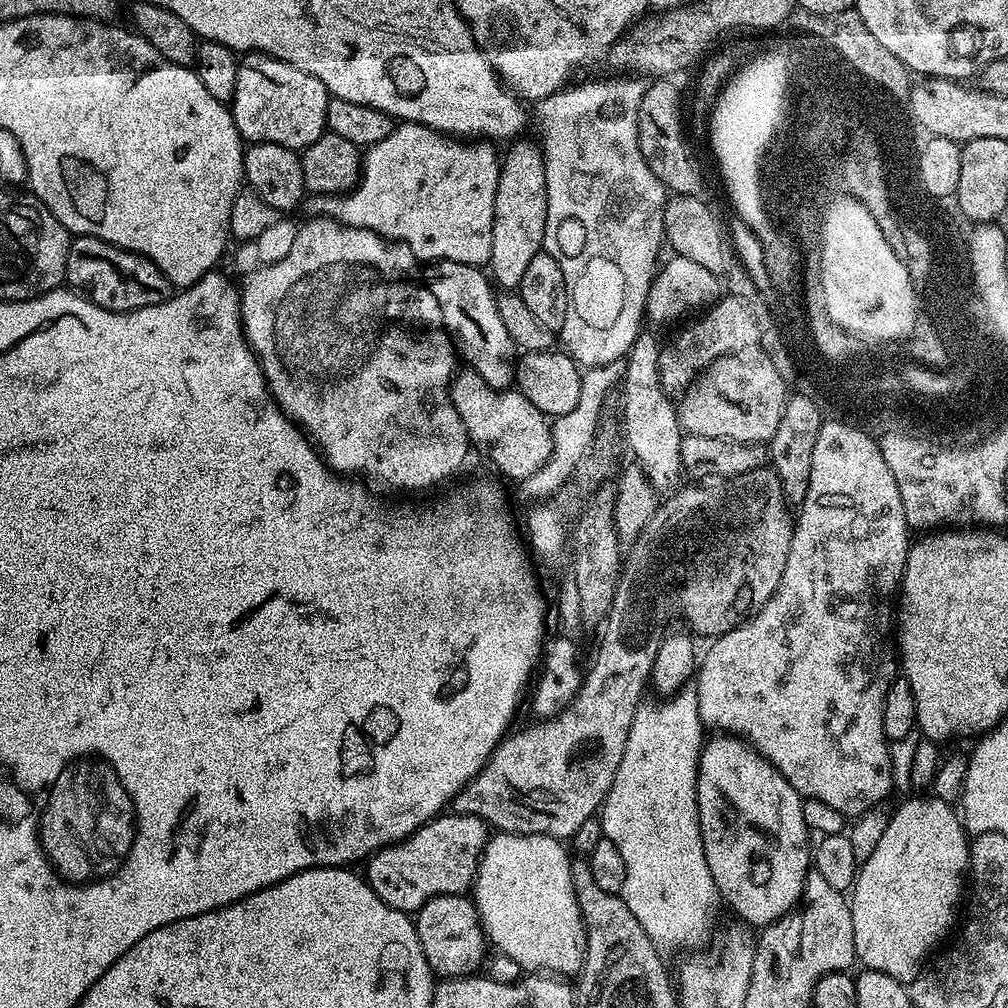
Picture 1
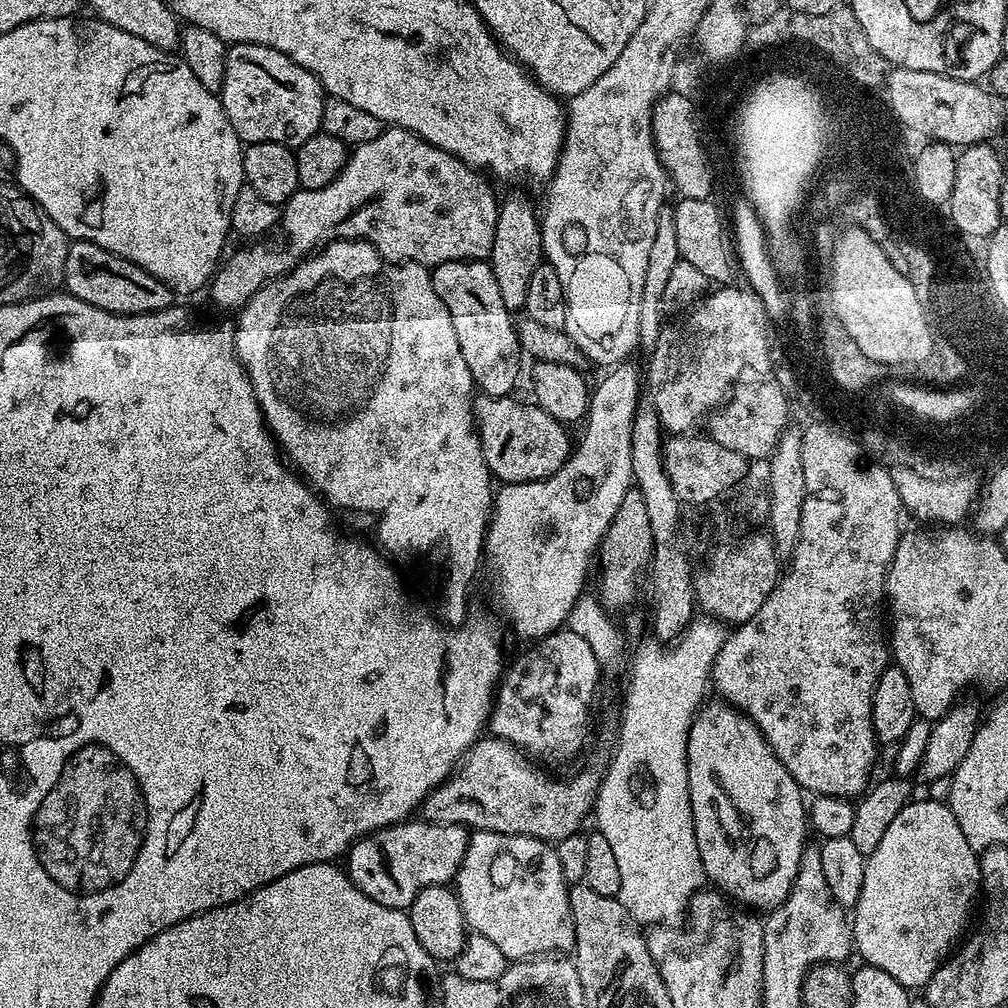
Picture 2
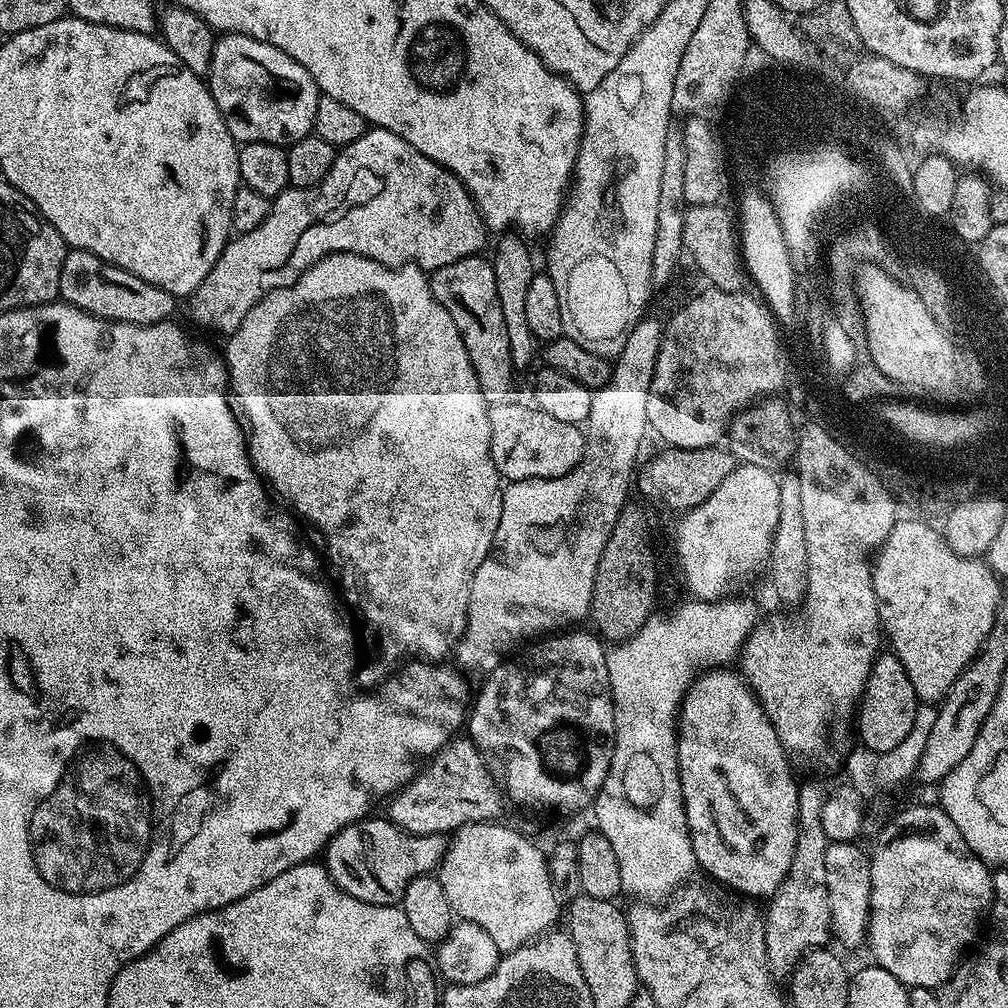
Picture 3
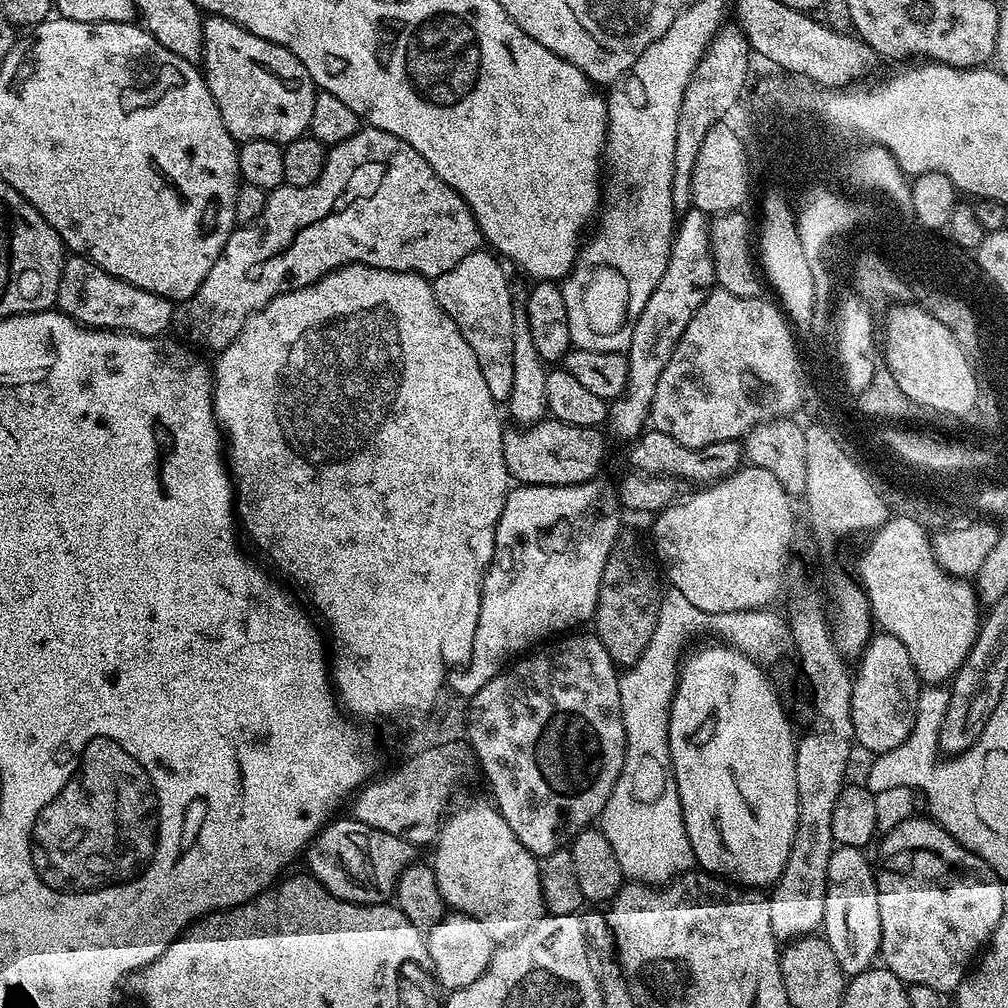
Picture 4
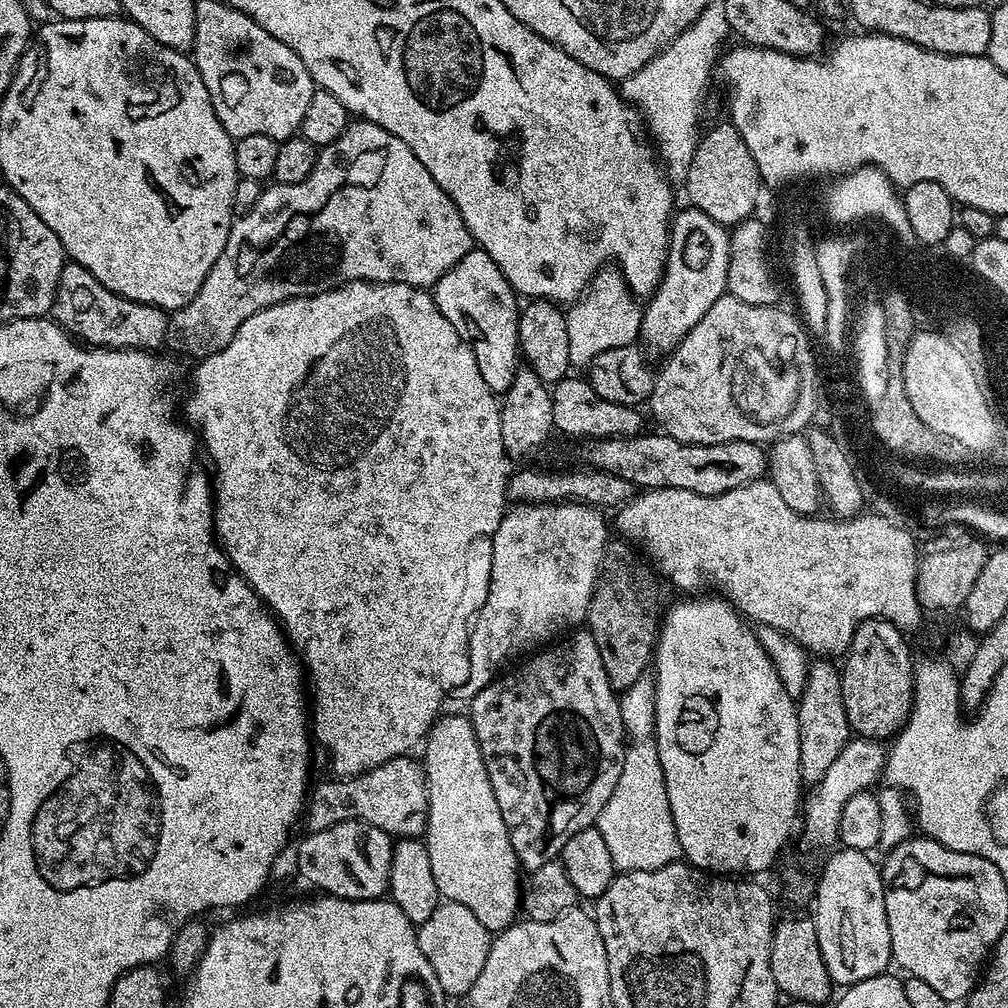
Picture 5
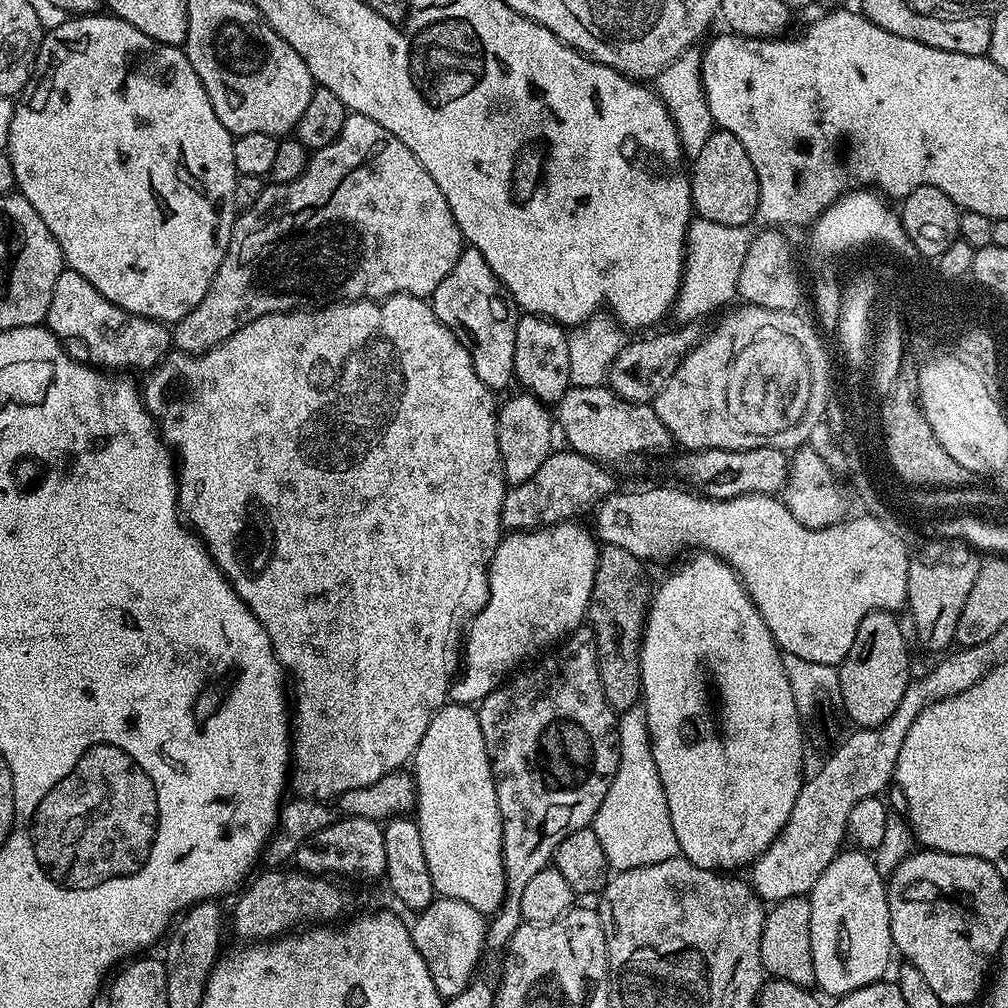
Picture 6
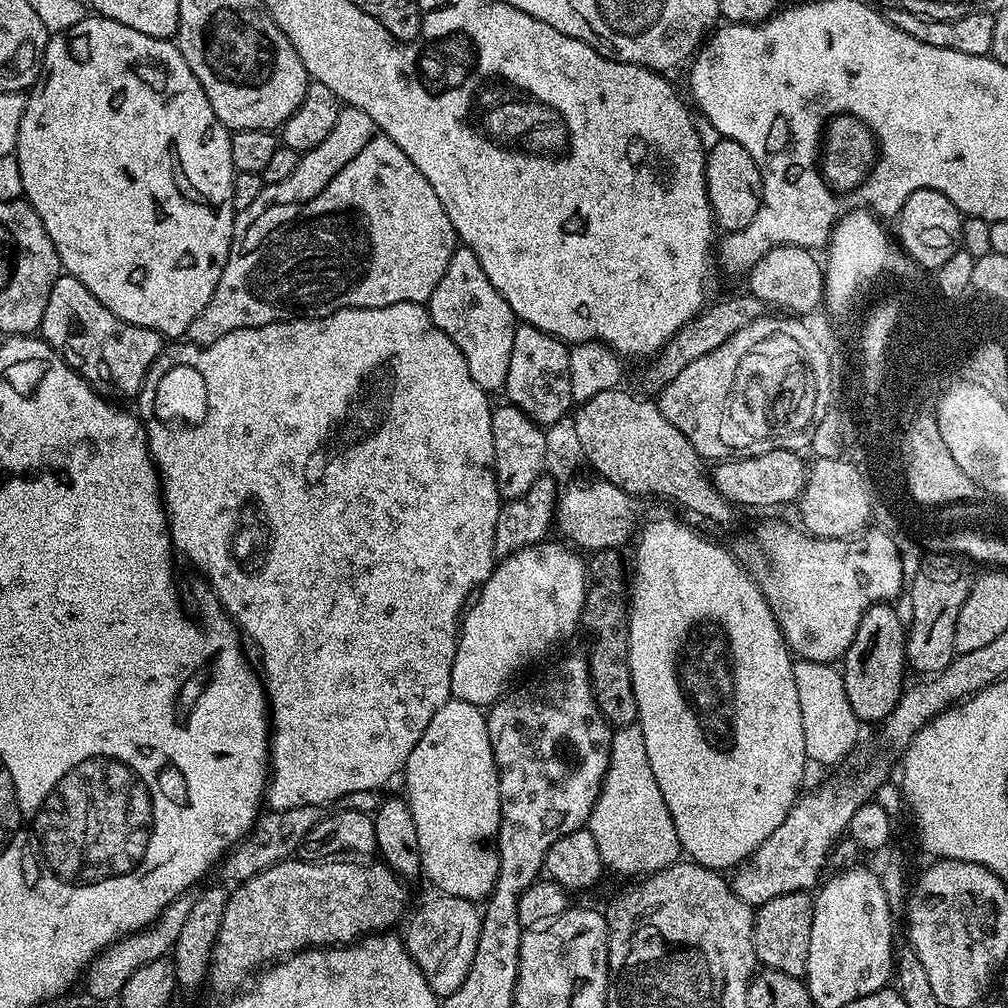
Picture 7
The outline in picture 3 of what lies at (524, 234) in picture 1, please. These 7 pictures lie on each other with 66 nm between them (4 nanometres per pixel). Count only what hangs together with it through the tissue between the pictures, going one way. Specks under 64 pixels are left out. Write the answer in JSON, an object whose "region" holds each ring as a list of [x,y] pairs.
{"region":[[[504,234],[499,237],[496,244],[496,256],[491,257],[492,269],[496,278],[496,285],[500,291],[500,305],[504,318],[504,338],[506,341],[506,356],[512,361],[513,369],[528,368],[532,359],[537,359],[538,341],[526,322],[526,293],[530,290],[530,282],[538,274],[538,268],[532,265],[532,252],[523,244],[523,239],[512,234]]]}

